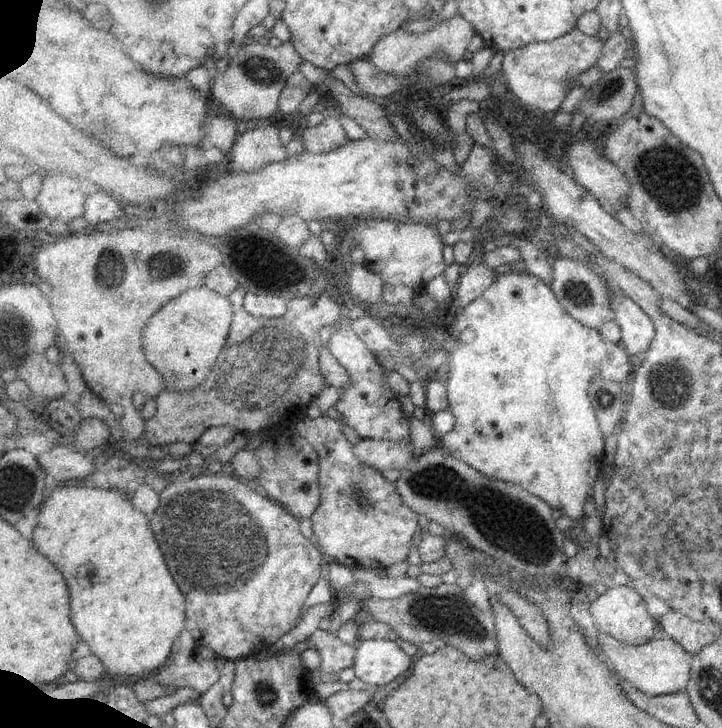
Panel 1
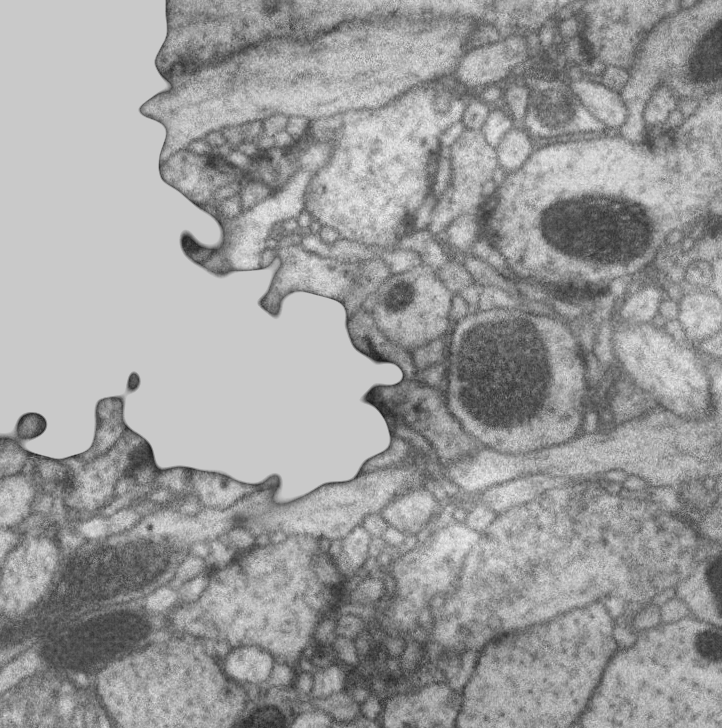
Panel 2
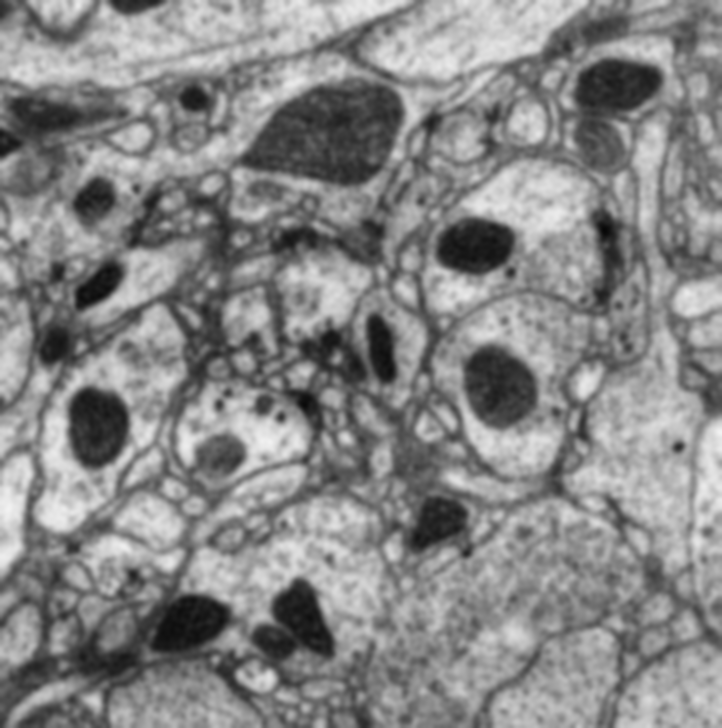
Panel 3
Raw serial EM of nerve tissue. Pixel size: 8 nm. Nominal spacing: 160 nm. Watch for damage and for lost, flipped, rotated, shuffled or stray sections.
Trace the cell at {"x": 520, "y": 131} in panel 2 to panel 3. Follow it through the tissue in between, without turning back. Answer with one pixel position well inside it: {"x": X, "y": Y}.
{"x": 527, "y": 125}

